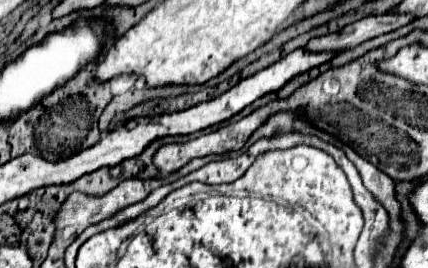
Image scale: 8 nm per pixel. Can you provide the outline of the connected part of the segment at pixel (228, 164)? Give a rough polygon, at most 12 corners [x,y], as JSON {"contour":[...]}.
{"contour":[[256,141],[248,153],[236,159],[212,161],[178,179],[180,187],[190,181],[208,185],[236,181],[262,151]]}

